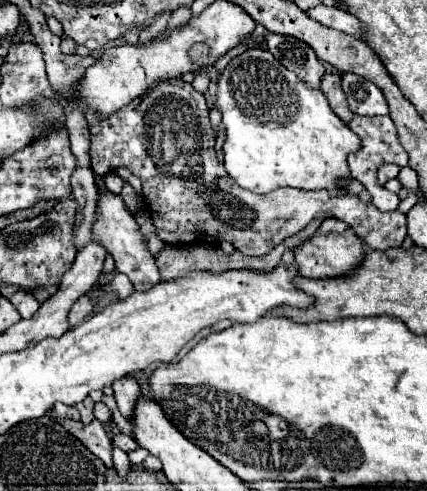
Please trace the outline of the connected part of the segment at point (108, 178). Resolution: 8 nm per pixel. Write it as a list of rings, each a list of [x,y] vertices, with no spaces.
[[[110,172],[110,174],[106,174],[106,176],[104,176],[104,186],[106,186],[110,192],[114,192],[114,194],[120,194],[120,190],[122,190],[124,182],[122,182],[122,178],[120,178],[118,174]]]

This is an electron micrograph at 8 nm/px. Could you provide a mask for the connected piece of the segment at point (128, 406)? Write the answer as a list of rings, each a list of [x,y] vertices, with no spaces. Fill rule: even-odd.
[[[126,376],[122,380],[116,380],[112,384],[112,390],[114,390],[114,398],[118,402],[118,408],[122,412],[124,418],[132,418],[132,410],[134,410],[134,404],[140,396],[140,386],[138,386],[138,380],[132,378],[132,376]]]

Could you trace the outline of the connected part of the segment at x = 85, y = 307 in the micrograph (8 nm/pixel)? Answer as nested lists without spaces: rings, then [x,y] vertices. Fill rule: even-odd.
[[[82,296],[70,310],[70,326],[76,326],[78,322],[86,320],[90,316],[90,312],[92,312],[92,302],[88,296]]]

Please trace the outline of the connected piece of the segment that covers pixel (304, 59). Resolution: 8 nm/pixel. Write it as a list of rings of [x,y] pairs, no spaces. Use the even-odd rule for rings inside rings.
[[[266,32],[266,48],[270,54],[274,54],[282,66],[298,74],[304,82],[310,86],[318,86],[326,68],[318,60],[316,52],[302,40],[292,38],[292,36],[282,36],[282,34],[272,34]]]

